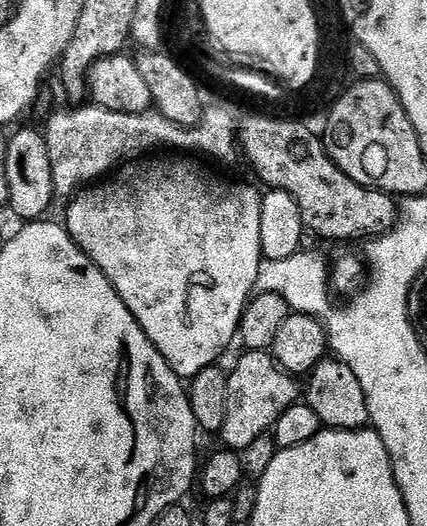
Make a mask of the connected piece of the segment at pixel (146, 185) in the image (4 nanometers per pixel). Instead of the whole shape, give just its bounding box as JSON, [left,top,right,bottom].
[64,154,264,378]

